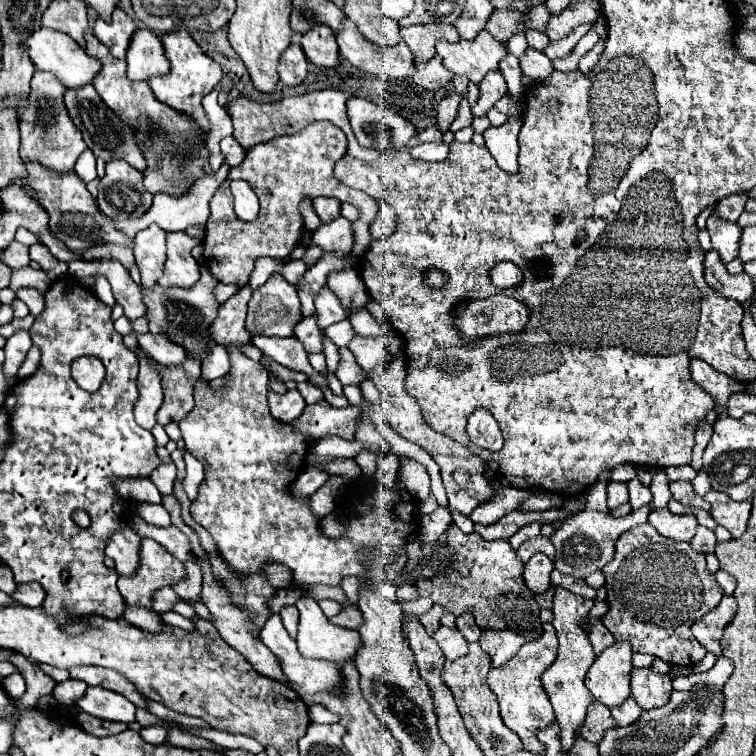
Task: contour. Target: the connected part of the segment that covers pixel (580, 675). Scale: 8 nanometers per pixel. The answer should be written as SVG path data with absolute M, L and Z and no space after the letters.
M556 588L556 596L554 596L554 628L556 628L556 636L558 636L558 656L556 660L546 668L546 672L542 674L542 686L552 702L554 708L554 716L556 716L556 724L560 726L560 744L562 750L572 748L580 728L584 726L586 720L586 710L592 704L592 692L584 686L584 676L588 672L588 668L594 664L596 654L592 652L588 634L582 630L582 620L588 616L592 608L592 602L580 602L576 594L564 590L564 588Z

